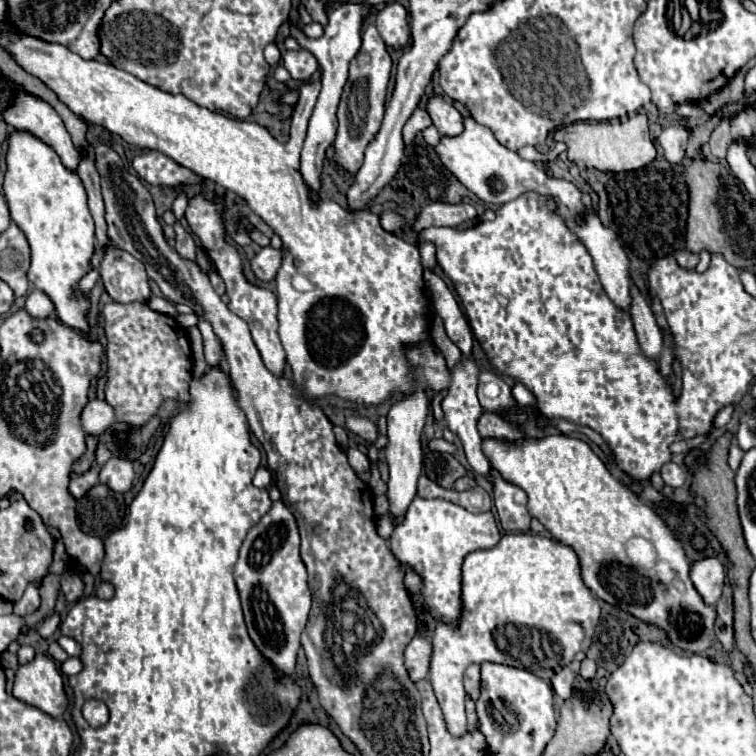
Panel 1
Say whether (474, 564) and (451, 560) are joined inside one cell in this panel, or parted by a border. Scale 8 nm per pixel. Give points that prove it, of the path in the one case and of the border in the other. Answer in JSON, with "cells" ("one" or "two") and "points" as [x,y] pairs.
{"cells":"two","points":[[461,617],[463,614],[461,591],[464,560],[473,551],[492,549],[495,545],[499,544],[502,536]]}

